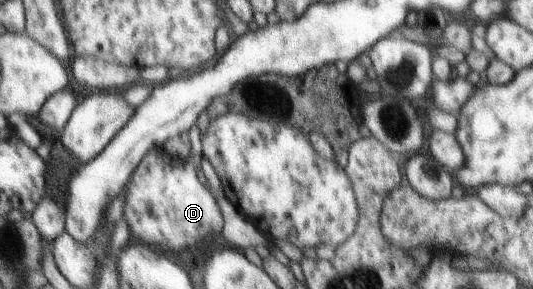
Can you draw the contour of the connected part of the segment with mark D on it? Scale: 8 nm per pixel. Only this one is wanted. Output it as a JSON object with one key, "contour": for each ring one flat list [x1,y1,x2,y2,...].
{"contour":[[196,123,190,130,193,148,189,157,181,159,169,155,162,147,153,148,130,178,123,216,131,234,149,246,181,252,195,246,209,232,222,232,224,218,219,205,196,173,196,164,202,161,200,134]]}

